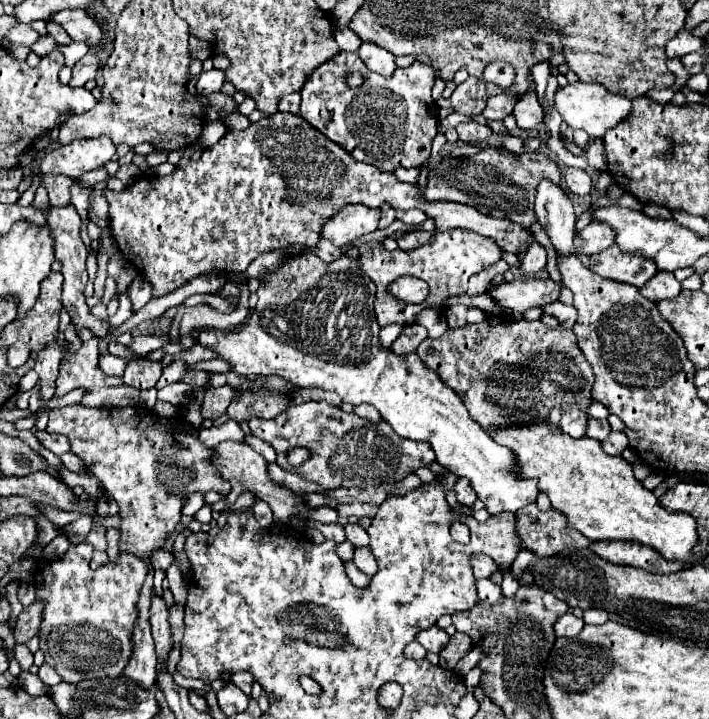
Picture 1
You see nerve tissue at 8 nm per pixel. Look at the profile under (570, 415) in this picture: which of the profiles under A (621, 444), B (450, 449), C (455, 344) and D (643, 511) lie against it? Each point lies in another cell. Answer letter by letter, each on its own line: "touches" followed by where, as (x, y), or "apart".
A: apart
B: apart
C: touches (564, 406)
D: touches (565, 432)

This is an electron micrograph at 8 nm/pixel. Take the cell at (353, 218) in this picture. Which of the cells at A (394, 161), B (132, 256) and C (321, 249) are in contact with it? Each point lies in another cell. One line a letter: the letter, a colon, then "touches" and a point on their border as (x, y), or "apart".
A: apart
B: touches (342, 207)
C: touches (330, 241)

